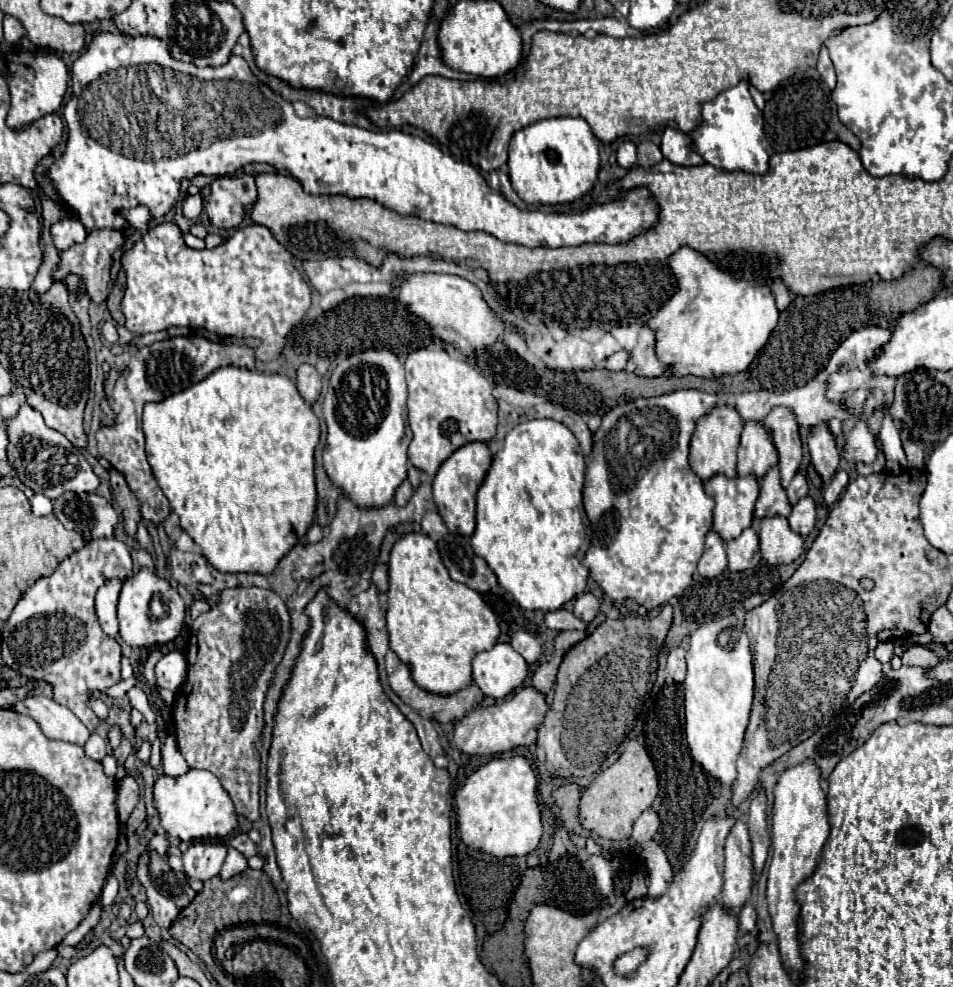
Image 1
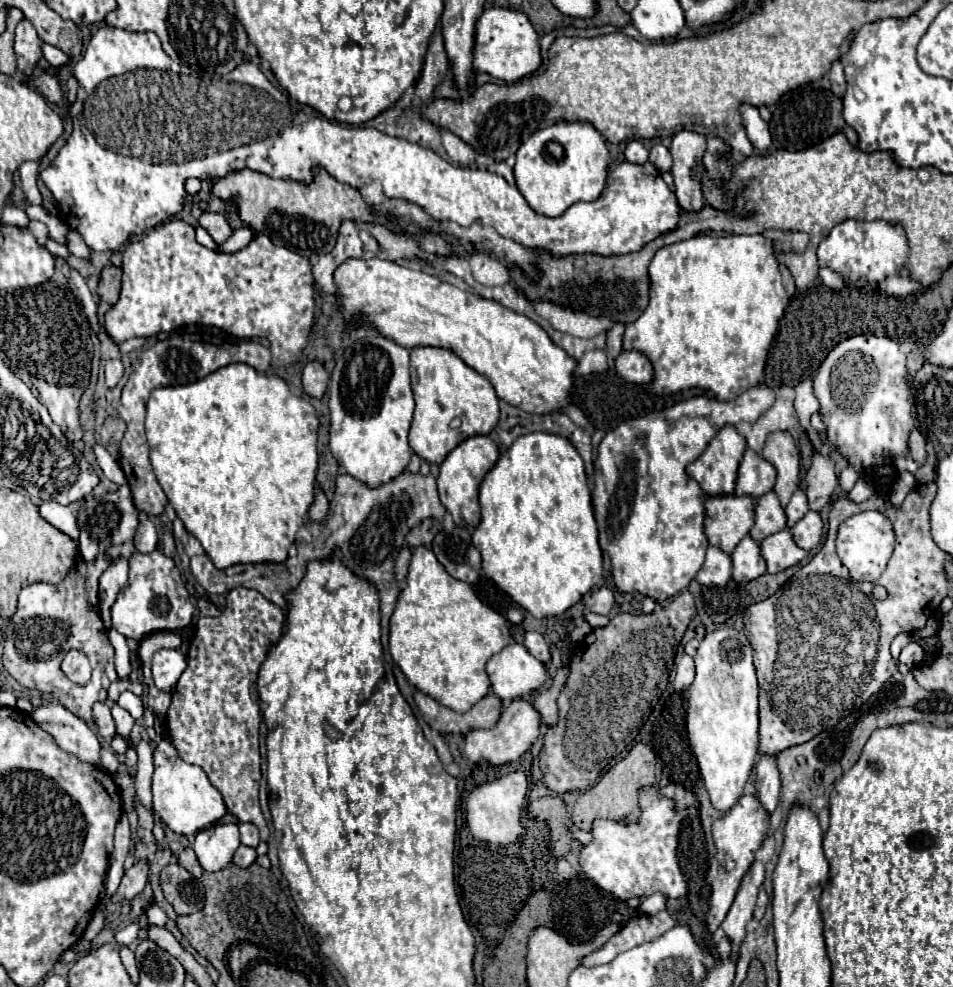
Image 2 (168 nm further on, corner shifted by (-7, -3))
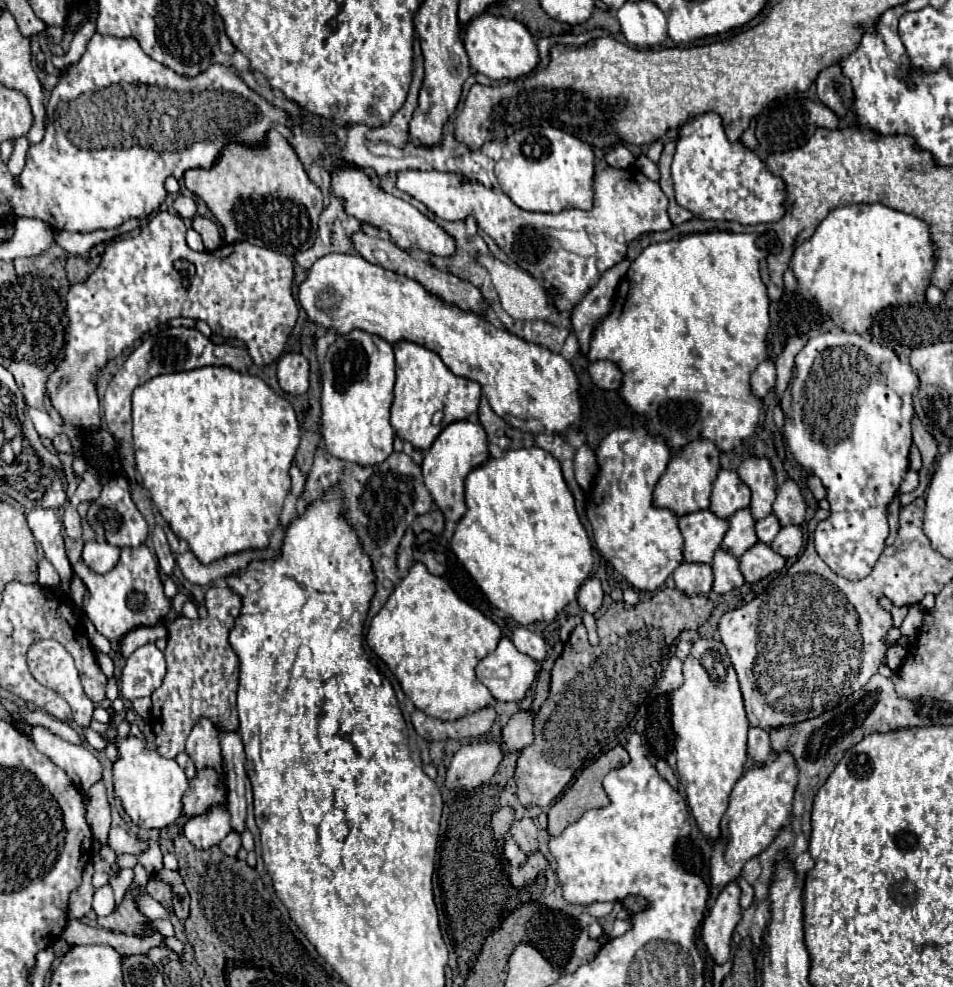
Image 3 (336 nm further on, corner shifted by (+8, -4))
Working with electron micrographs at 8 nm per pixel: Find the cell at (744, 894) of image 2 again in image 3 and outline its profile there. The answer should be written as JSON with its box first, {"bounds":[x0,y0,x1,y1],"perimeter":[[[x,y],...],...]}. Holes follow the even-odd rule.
{"bounds":[703,881,741,963],"perimeter":[[[731,881],[717,897],[713,909],[703,921],[703,941],[707,951],[713,955],[715,963],[725,963],[729,959],[729,943],[735,925],[741,921],[741,907],[739,907],[741,889],[737,881]]]}

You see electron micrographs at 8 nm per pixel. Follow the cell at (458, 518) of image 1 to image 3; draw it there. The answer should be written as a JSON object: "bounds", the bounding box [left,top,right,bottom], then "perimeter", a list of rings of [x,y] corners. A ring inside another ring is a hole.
{"bounds":[421,421,489,521],"perimeter":[[[455,421],[447,425],[437,441],[431,445],[431,449],[425,453],[421,469],[425,487],[429,489],[435,505],[441,509],[443,517],[447,521],[459,521],[465,515],[465,477],[479,465],[483,465],[489,459],[487,451],[487,437],[479,423],[473,421]]]}

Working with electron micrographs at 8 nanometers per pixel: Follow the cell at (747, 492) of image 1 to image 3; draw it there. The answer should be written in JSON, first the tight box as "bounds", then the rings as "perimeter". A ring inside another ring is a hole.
{"bounds":[679,509,729,563],"perimeter":[[[707,509],[679,517],[679,529],[685,539],[685,561],[711,563],[729,529],[729,521]]]}

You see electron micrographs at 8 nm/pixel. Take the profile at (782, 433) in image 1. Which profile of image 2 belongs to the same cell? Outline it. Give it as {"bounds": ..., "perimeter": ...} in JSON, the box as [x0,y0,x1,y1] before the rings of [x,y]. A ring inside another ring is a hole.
{"bounds":[762,432,800,508],"perimeter":[[[774,432],[768,436],[766,446],[762,450],[762,458],[776,468],[776,484],[774,492],[782,504],[782,508],[790,502],[792,494],[800,484],[800,452],[794,444],[790,432]]]}

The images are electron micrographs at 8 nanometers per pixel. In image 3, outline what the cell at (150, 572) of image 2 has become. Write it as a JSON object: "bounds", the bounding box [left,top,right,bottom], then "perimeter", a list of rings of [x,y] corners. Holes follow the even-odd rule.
{"bounds":[75,549,171,641],"perimeter":[[[121,549],[119,563],[105,575],[97,575],[87,569],[83,561],[75,565],[75,575],[87,585],[83,597],[83,609],[93,621],[95,629],[109,641],[121,641],[125,633],[141,625],[159,625],[171,611],[171,601],[163,593],[159,579],[159,563],[149,549]]]}

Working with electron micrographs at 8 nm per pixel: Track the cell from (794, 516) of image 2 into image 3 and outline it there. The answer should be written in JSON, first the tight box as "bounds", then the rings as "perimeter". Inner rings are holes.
{"bounds":[757,513,781,543],"perimeter":[[[771,513],[771,515],[767,515],[765,519],[761,519],[761,521],[757,521],[757,537],[759,537],[759,541],[761,543],[771,543],[773,539],[775,539],[775,535],[779,533],[779,529],[781,529],[781,523],[779,523],[779,519]]]}

